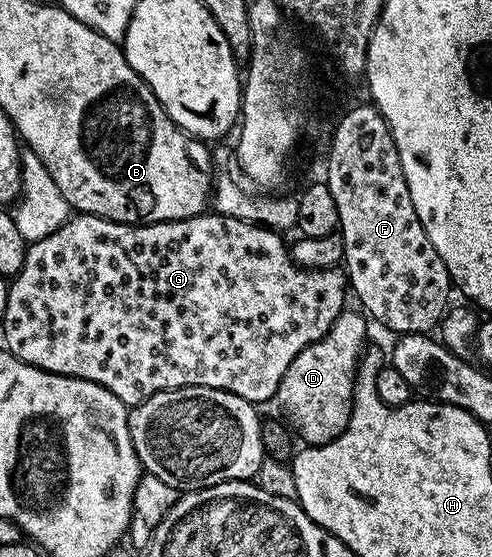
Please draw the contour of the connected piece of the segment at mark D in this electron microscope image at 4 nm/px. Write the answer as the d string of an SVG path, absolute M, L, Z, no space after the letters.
M343 310L337 321L333 321L329 333L325 333L321 341L301 349L301 353L293 357L293 365L289 365L285 377L281 377L281 385L277 389L274 402L279 403L283 410L282 418L286 426L296 436L299 434L304 439L304 444L318 445L333 441L349 425L355 364L368 342L368 320L358 310L355 311Z

